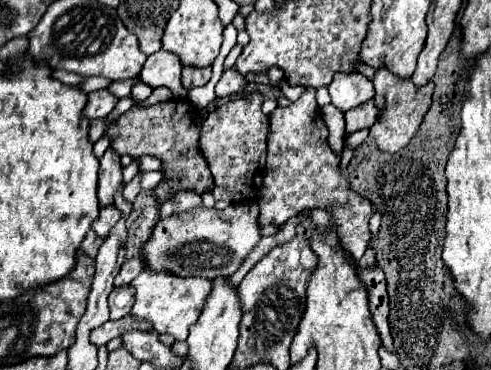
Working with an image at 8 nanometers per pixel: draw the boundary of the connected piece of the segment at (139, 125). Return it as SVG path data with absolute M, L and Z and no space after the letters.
M174 98L152 108L130 108L118 122L108 126L106 136L112 138L112 148L118 154L130 154L132 158L150 154L164 162L162 174L166 176L166 182L156 186L160 204L178 190L194 190L202 194L214 188L206 160L202 152L198 152L200 126L196 126L194 122L194 106L186 100Z

